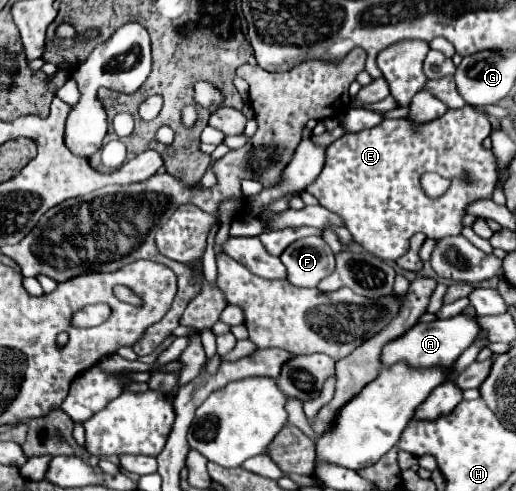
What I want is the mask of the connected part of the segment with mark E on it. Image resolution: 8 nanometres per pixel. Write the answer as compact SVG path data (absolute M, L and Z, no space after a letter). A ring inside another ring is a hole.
M465 105L463 109L449 109L445 115L425 123L415 125L405 119L385 119L381 125L373 129L363 129L361 133L345 133L335 143L327 147L327 159L321 175L307 187L307 191L316 197L319 204L343 217L345 227L351 231L353 239L363 245L369 253L395 261L409 249L409 237L415 233L423 233L429 239L459 235L463 229L463 217L467 215L467 207L479 199L491 199L495 181L499 177L497 161L491 149L483 147L483 139L489 137L491 123L487 113ZM425 171L435 171L443 177L451 179L451 187L447 195L439 199L429 199L421 185L419 177Z

